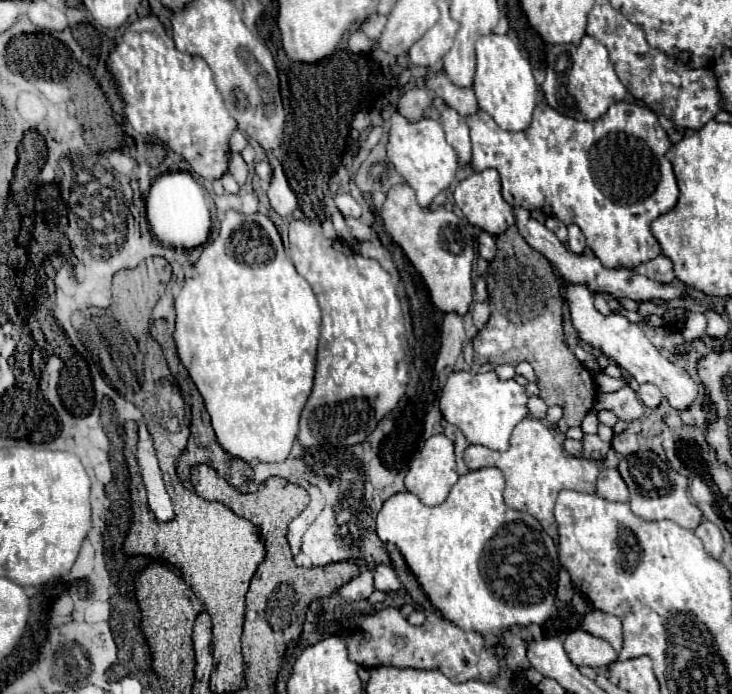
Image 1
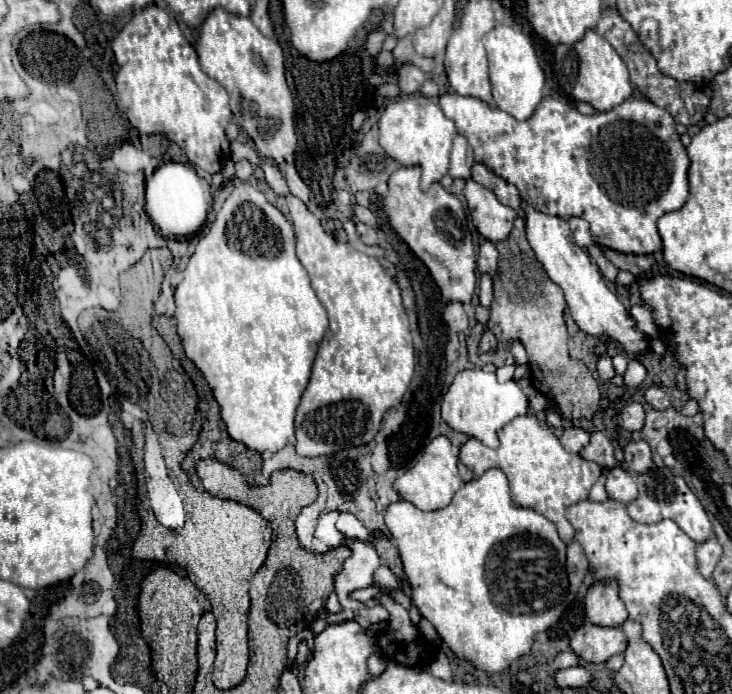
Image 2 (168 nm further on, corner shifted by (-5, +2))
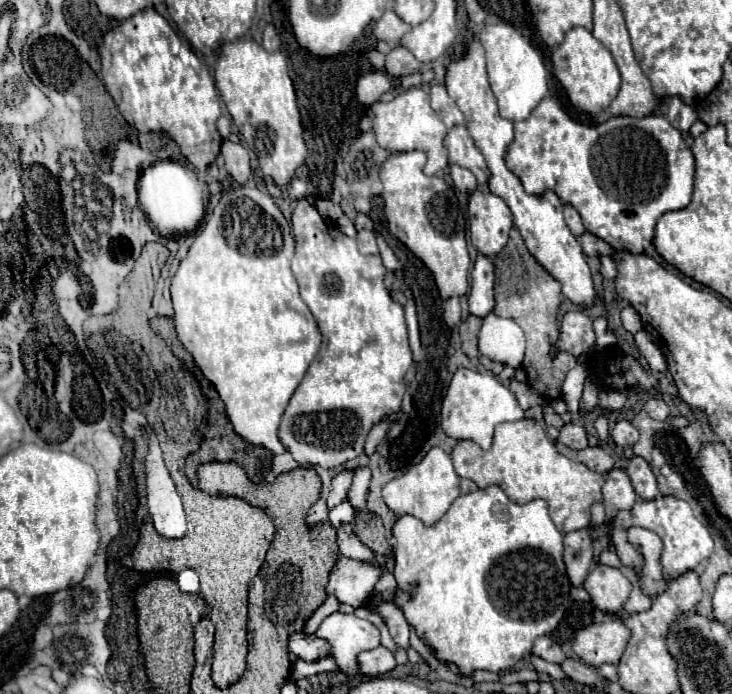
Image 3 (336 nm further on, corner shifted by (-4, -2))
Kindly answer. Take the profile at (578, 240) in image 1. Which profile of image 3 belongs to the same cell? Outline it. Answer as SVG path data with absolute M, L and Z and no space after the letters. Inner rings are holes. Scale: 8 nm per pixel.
M565 204L565 222L567 222L569 230L571 230L575 236L579 236L579 234L585 232L585 228L583 228L583 224L581 224L581 216L579 216L579 212L577 212L571 204Z

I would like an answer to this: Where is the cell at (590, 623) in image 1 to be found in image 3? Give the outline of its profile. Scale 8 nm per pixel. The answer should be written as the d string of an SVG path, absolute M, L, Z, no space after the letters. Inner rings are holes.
M595 564L585 578L587 592L591 594L591 602L601 612L611 612L623 616L623 604L631 594L633 584L625 578L619 568L611 568L605 564Z

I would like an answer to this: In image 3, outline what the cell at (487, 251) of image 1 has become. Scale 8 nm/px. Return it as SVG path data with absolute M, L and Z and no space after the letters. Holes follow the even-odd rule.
M479 254L471 272L471 292L467 296L469 312L477 318L485 318L495 308L493 298L493 264L487 256Z

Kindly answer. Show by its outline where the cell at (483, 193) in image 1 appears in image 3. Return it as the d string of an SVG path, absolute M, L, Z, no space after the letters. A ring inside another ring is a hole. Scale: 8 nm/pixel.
M477 188L469 198L471 244L483 256L499 254L513 228L513 216L507 204L489 190Z

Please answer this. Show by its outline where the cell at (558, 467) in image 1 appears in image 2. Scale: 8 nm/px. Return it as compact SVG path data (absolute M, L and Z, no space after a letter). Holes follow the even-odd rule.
M526 414L512 420L506 428L500 430L500 446L496 450L484 446L476 438L470 438L460 448L460 462L468 466L476 476L484 474L488 468L502 468L510 482L512 500L522 508L532 508L534 512L544 514L558 528L564 544L574 540L574 528L564 516L564 508L586 500L590 488L598 480L602 468L596 462L588 462L578 454L568 454L554 430L540 420L536 414Z

